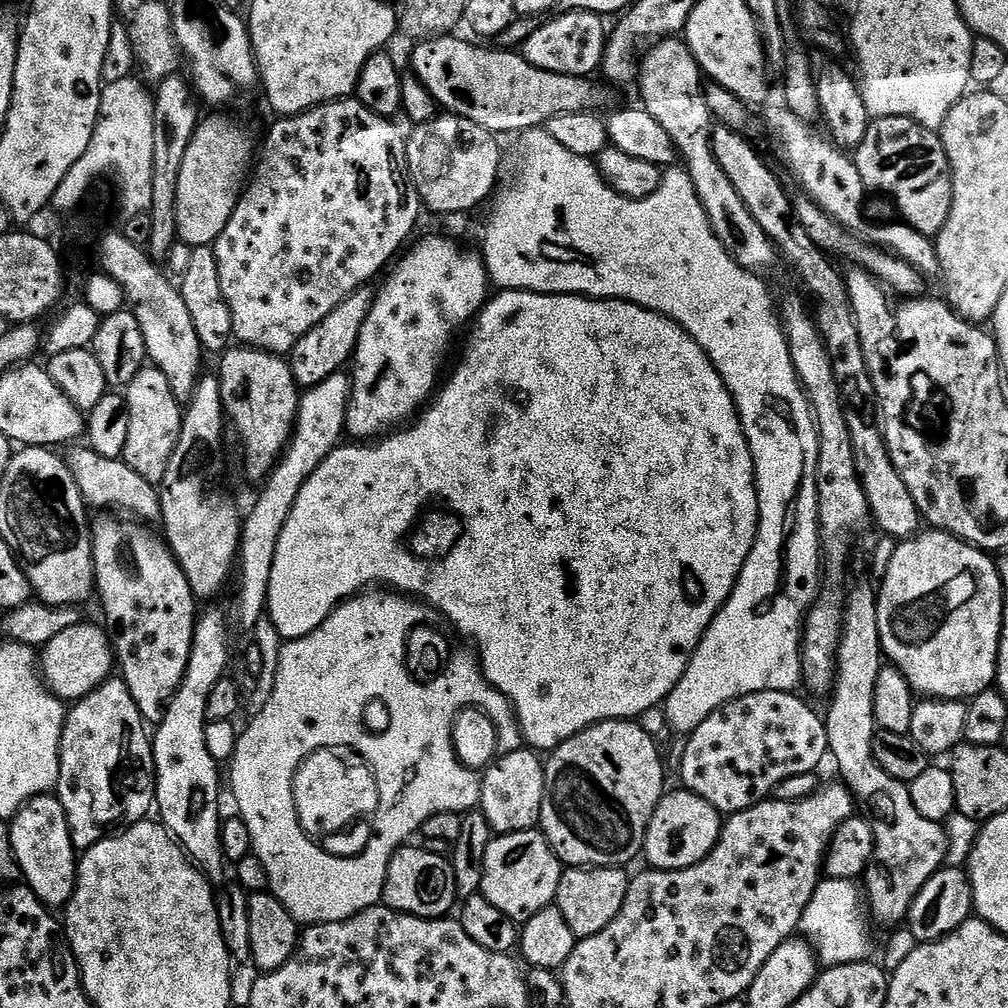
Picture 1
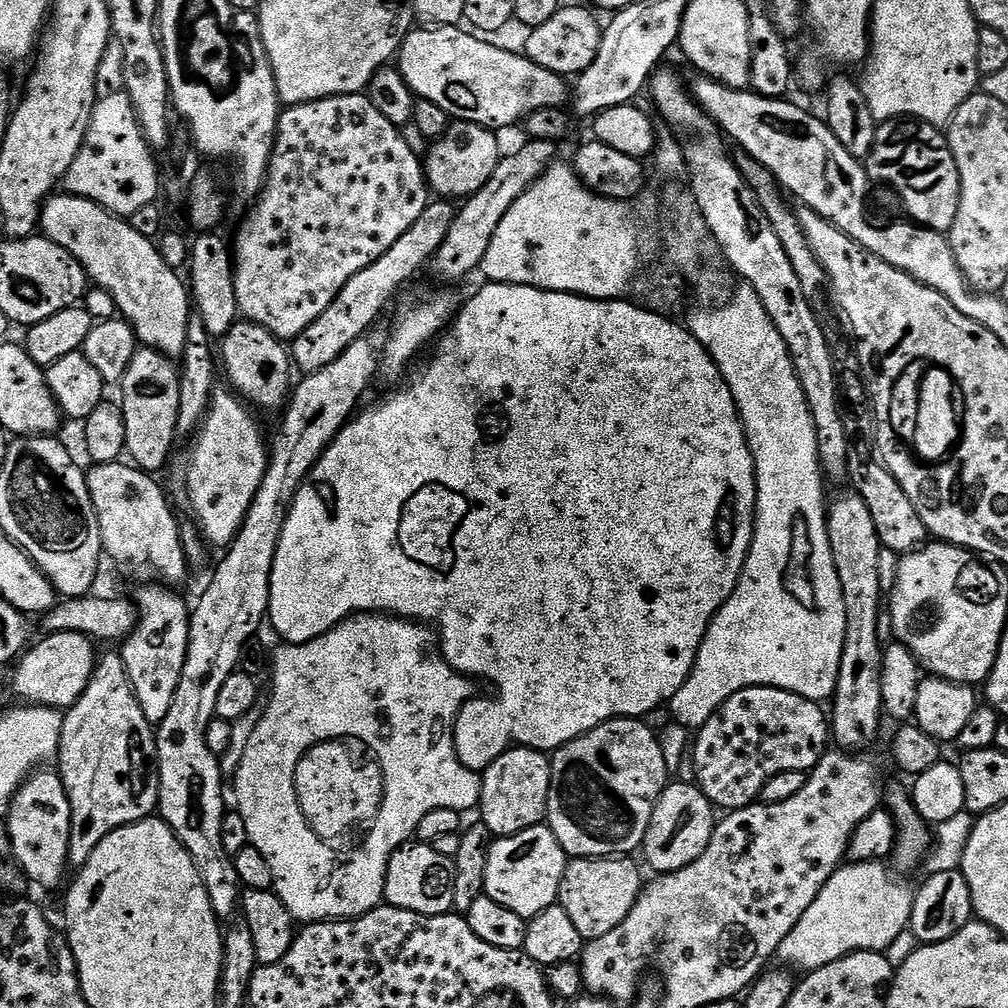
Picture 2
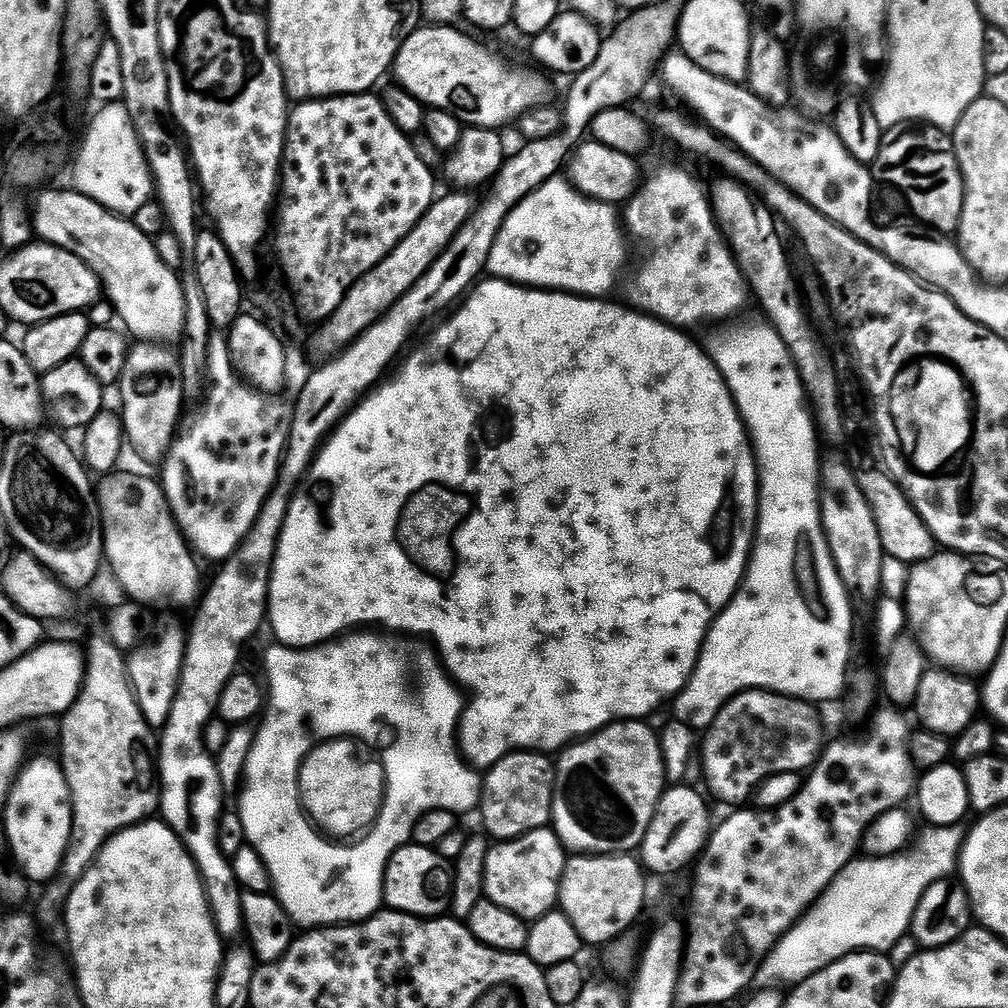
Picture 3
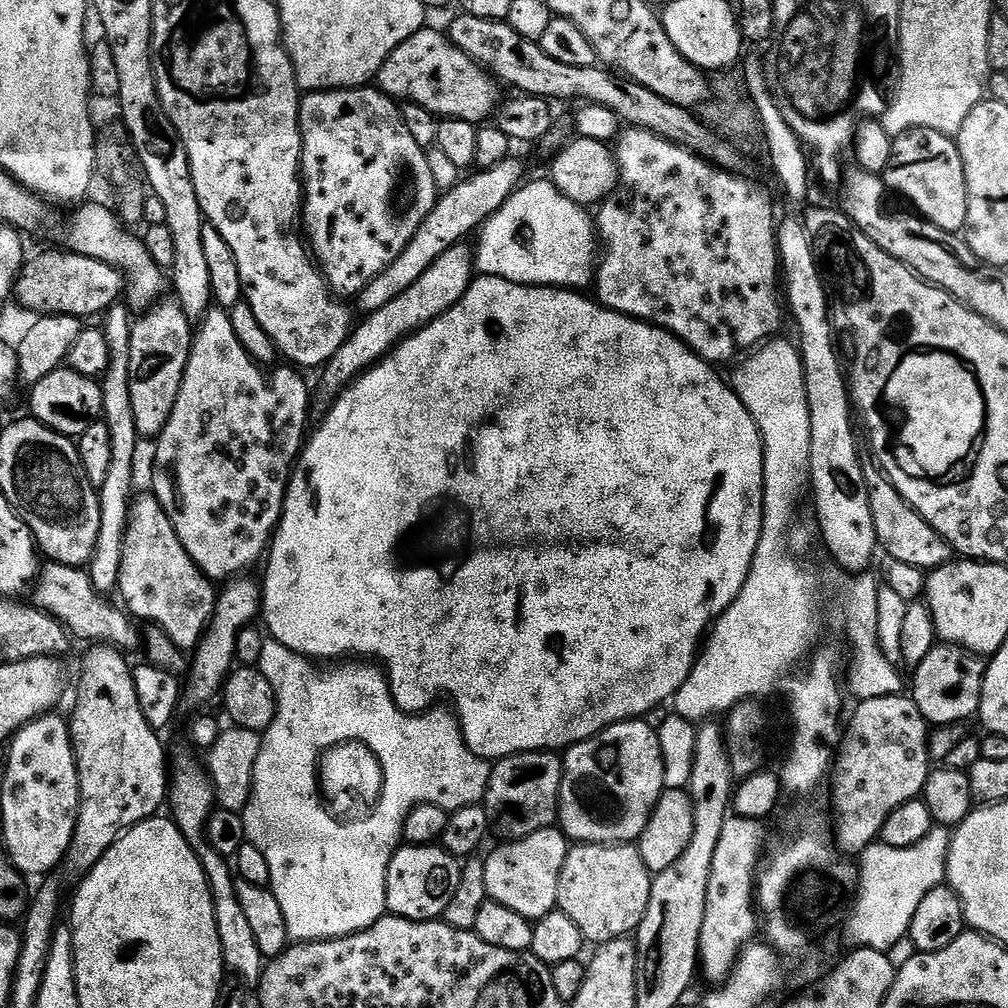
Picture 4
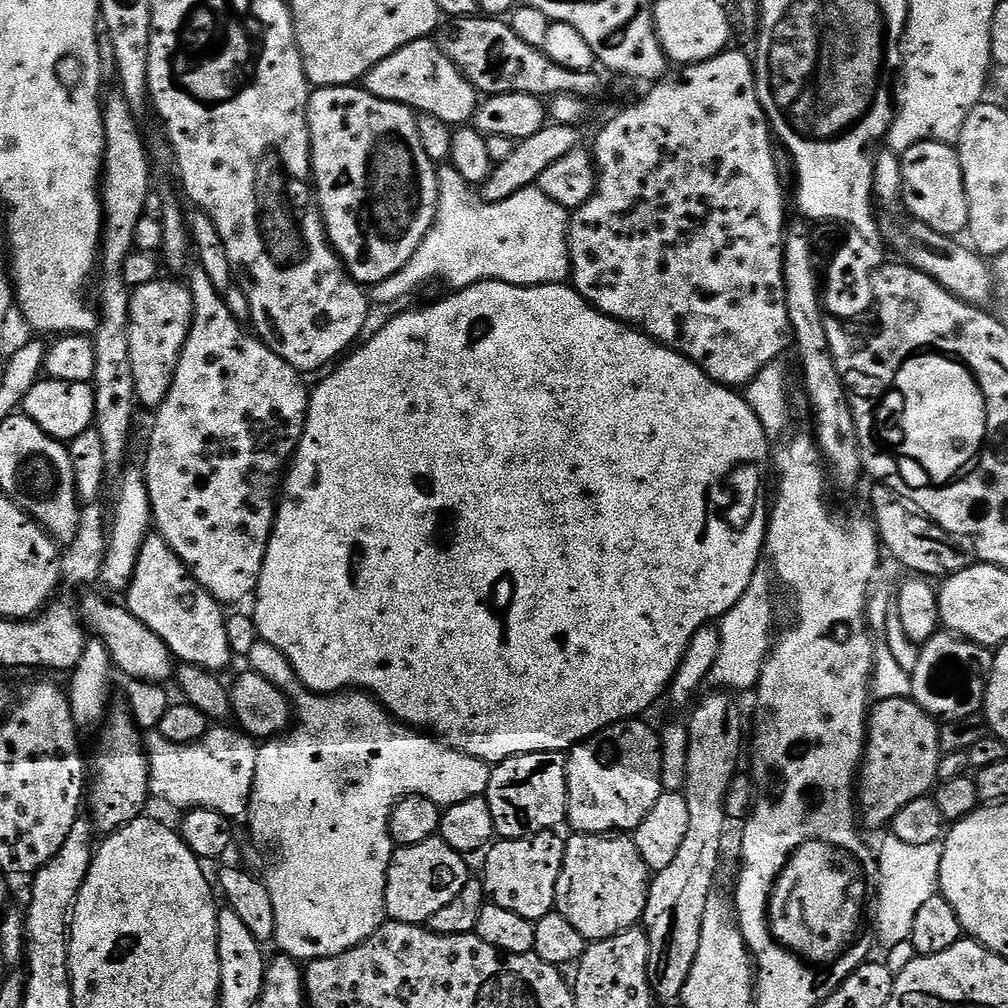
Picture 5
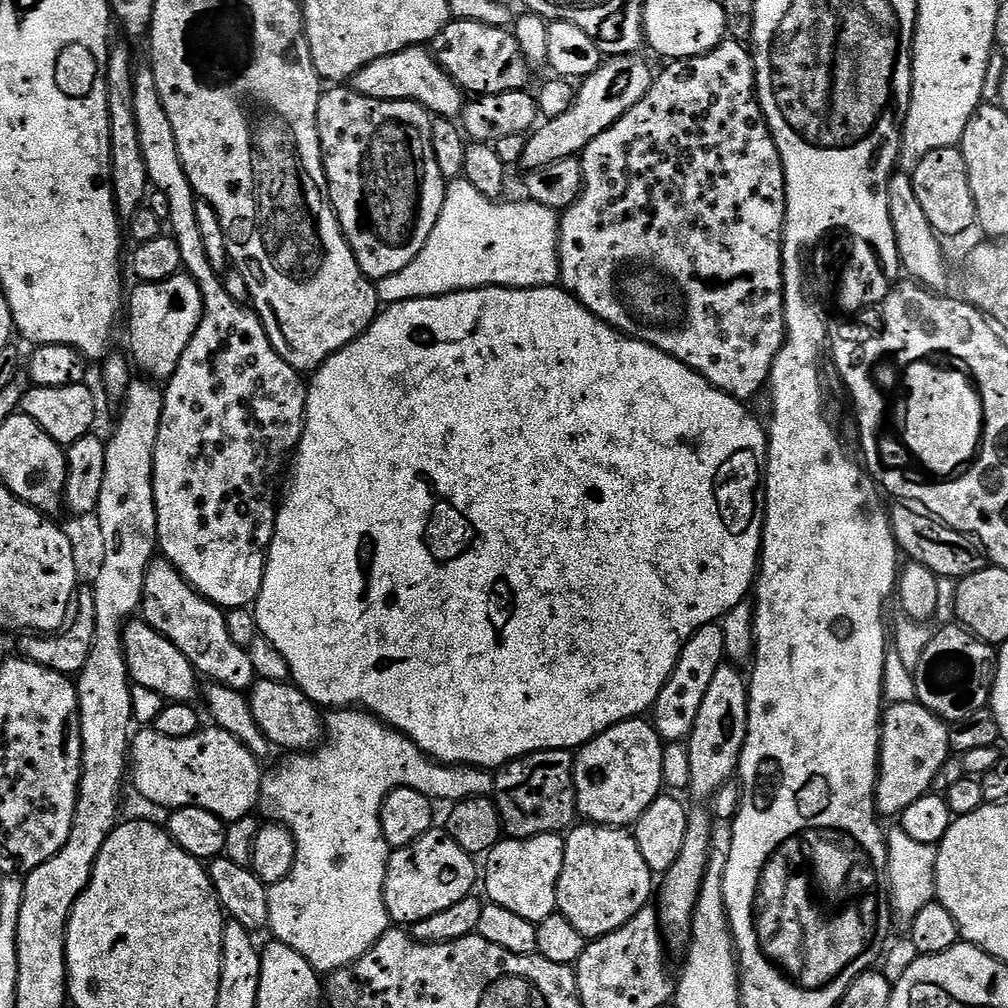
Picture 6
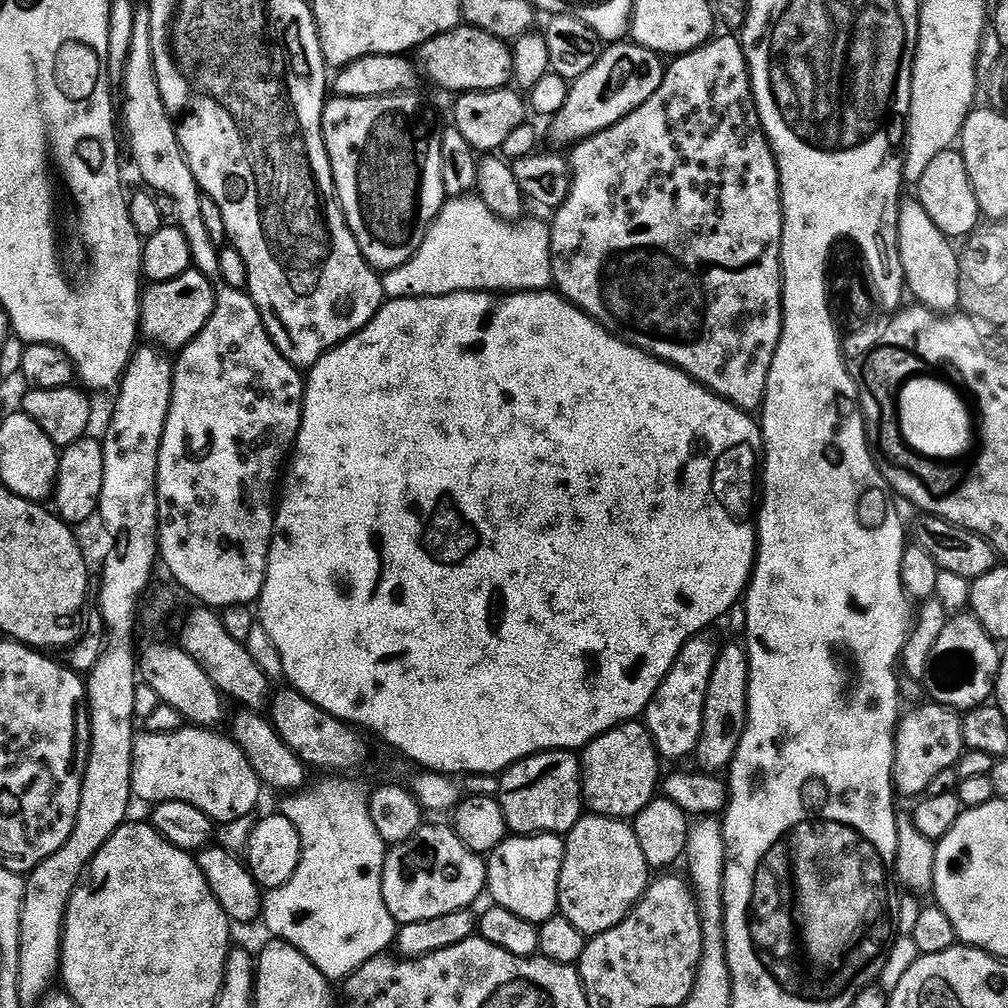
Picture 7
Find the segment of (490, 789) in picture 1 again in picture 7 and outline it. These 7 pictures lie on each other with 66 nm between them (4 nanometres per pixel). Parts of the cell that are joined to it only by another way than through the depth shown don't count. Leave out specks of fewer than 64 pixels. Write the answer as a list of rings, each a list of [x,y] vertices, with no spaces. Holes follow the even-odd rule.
[[[572,750],[538,752],[528,756],[510,768],[504,769],[499,777],[498,801],[505,816],[507,831],[518,836],[537,834],[566,834],[580,821],[582,815],[582,785],[580,783],[581,757]]]

